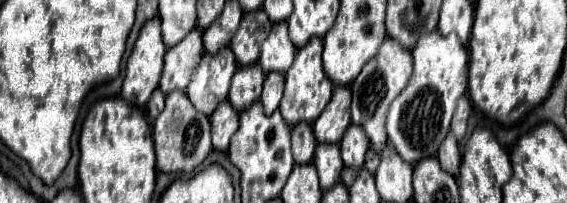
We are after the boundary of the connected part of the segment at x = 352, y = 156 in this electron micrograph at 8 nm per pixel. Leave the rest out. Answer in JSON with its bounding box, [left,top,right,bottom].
[339,125,369,167]

